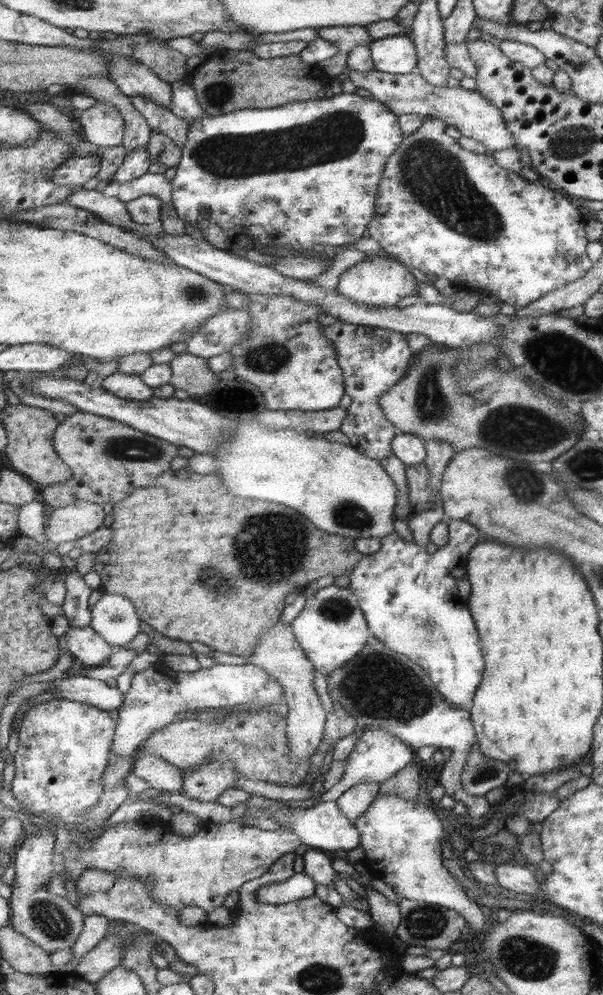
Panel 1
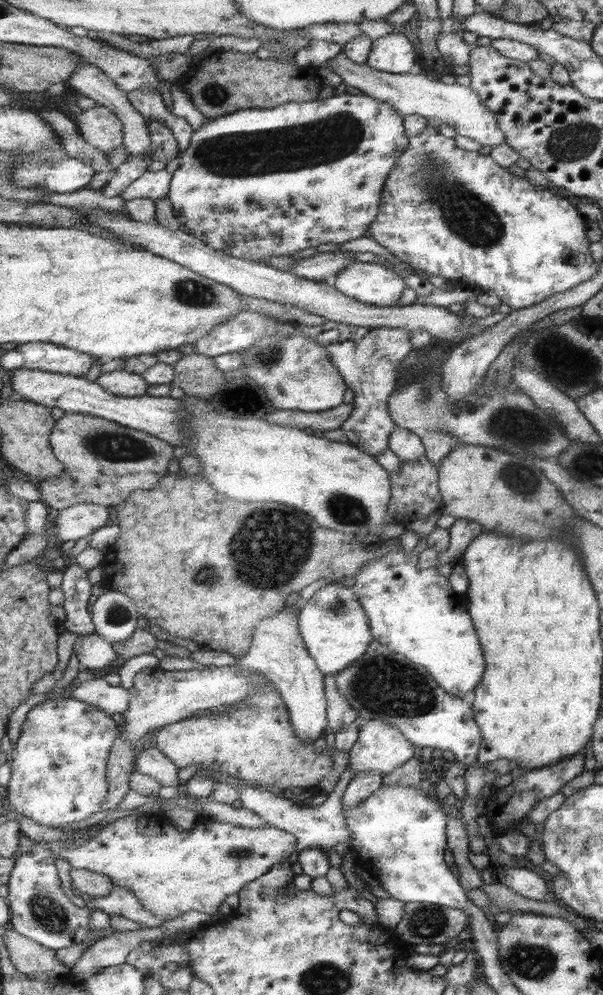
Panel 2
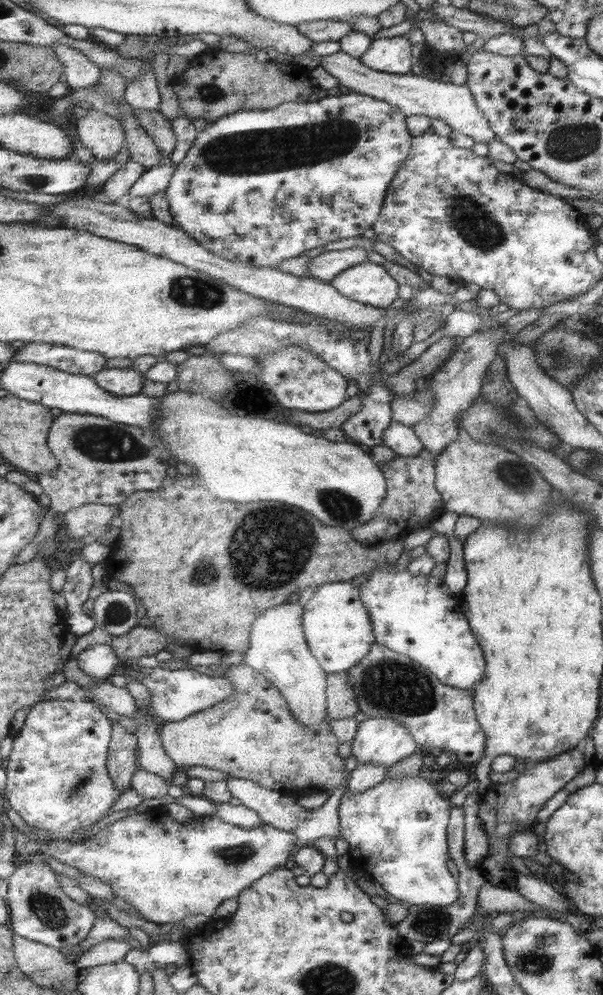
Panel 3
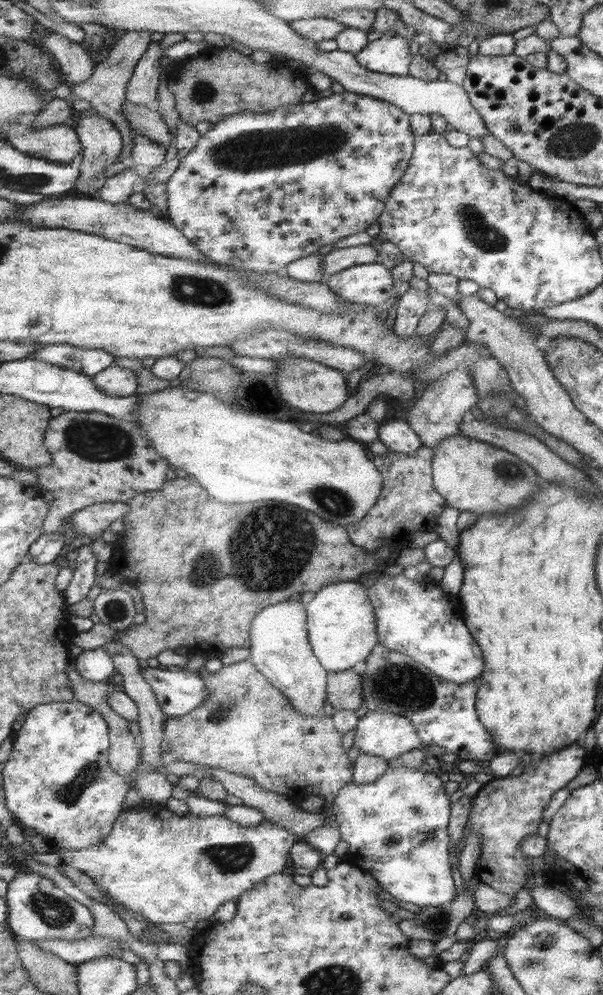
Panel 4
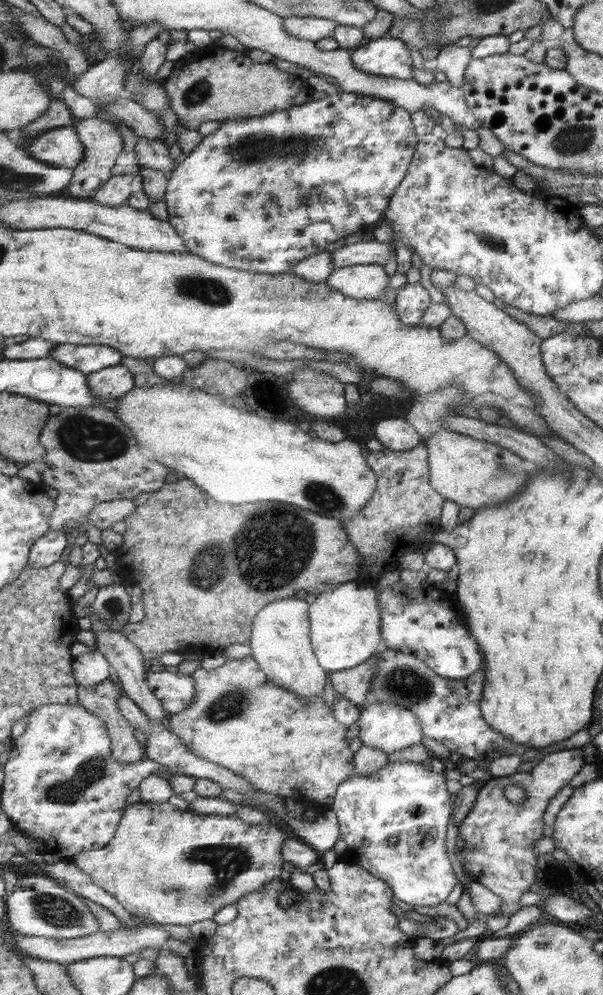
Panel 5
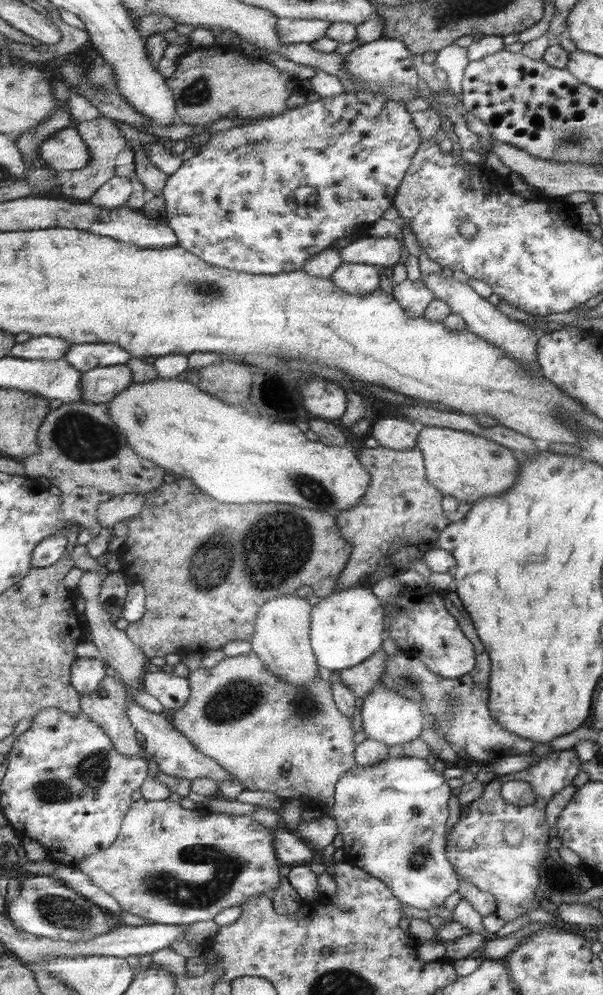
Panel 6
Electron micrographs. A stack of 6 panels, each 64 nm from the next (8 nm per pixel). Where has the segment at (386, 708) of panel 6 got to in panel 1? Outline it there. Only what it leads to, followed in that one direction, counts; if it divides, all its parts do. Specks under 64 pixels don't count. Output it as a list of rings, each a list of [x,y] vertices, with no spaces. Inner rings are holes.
[[[367,726],[367,730],[361,734],[361,740],[359,740],[357,748],[349,756],[349,764],[345,768],[345,776],[329,792],[321,794],[319,802],[321,804],[329,804],[333,800],[339,800],[349,788],[357,786],[357,784],[363,784],[367,780],[369,782],[381,782],[381,784],[385,784],[385,780],[393,778],[397,772],[401,772],[403,768],[407,768],[409,764],[413,764],[413,758],[415,758],[413,748],[405,740],[401,740],[397,734],[391,734],[391,732],[375,728],[375,726],[371,726],[371,728]]]

